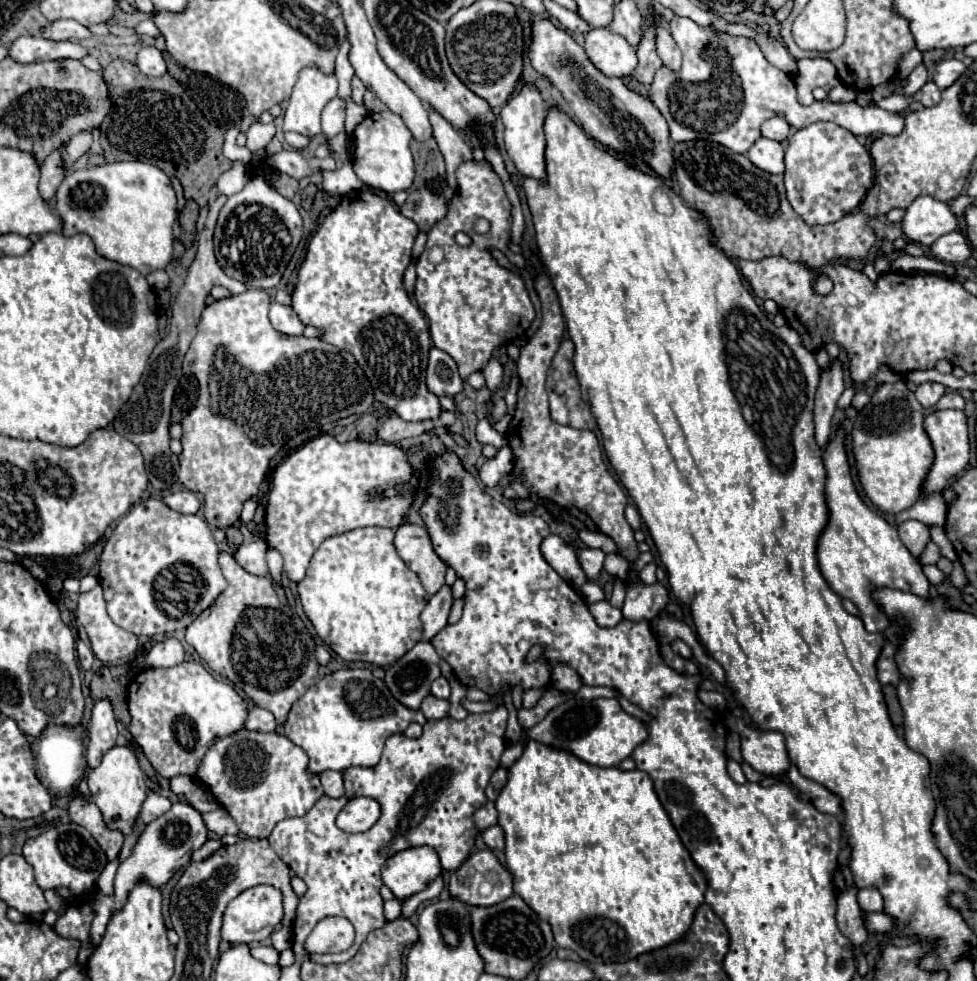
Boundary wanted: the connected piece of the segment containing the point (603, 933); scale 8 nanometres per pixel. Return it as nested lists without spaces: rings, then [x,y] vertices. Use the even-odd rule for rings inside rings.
[[[528,740],[522,756],[510,766],[508,782],[500,790],[494,804],[498,810],[498,824],[504,830],[506,864],[514,876],[514,892],[518,896],[522,896],[522,900],[526,900],[526,904],[530,904],[530,908],[534,908],[534,912],[538,916],[542,916],[542,920],[550,922],[556,944],[560,948],[570,948],[582,960],[592,962],[592,964],[626,962],[630,958],[636,958],[642,952],[666,946],[674,940],[680,940],[684,936],[684,932],[690,928],[696,908],[704,902],[706,880],[704,880],[702,872],[696,868],[696,864],[692,862],[684,844],[680,842],[676,828],[672,826],[666,810],[662,808],[662,804],[654,792],[654,782],[646,772],[592,766],[592,764],[586,764],[584,760],[576,758],[568,750],[558,750],[558,748],[550,748],[548,744],[538,744],[536,740]]]

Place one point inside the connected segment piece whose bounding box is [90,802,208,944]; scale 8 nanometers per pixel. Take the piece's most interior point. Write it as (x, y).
(164, 846)

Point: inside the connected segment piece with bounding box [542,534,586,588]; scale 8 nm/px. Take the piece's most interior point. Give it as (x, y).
(556, 552)

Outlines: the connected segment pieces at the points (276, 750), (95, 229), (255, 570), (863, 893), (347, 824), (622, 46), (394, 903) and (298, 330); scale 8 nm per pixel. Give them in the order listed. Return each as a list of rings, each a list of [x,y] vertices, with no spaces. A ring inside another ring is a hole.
[[[240,730],[210,746],[196,778],[210,788],[216,800],[236,820],[244,836],[268,838],[280,820],[304,816],[324,796],[318,774],[306,774],[306,770],[306,752],[302,752],[302,748],[292,744],[286,736],[276,732],[262,734]],[[258,740],[264,740],[264,752]]]
[[[116,162],[68,174],[56,192],[56,212],[64,222],[64,236],[84,232],[94,240],[96,252],[100,256],[136,268],[144,276],[156,268],[166,268],[174,260],[172,228],[178,218],[176,192],[170,178],[150,162]]]
[[[256,540],[252,544],[242,544],[236,554],[236,562],[254,576],[268,576],[268,564],[266,564],[266,542]]]
[[[874,886],[860,890],[858,892],[858,902],[860,902],[860,908],[866,910],[866,912],[882,912],[884,910],[882,894]]]
[[[350,798],[336,818],[344,832],[366,832],[380,818],[380,804],[374,798]]]
[[[592,28],[586,32],[584,50],[594,66],[606,76],[628,76],[638,64],[636,48],[610,32],[610,28]]]
[[[392,898],[392,900],[386,900],[384,902],[384,914],[386,914],[386,920],[394,920],[402,914],[402,908],[400,908],[400,900],[398,898]]]
[[[274,302],[270,306],[270,322],[272,326],[282,332],[282,334],[290,334],[290,336],[300,336],[304,332],[304,324],[300,322],[300,318],[296,316],[296,312],[290,306],[282,306],[278,302]]]

